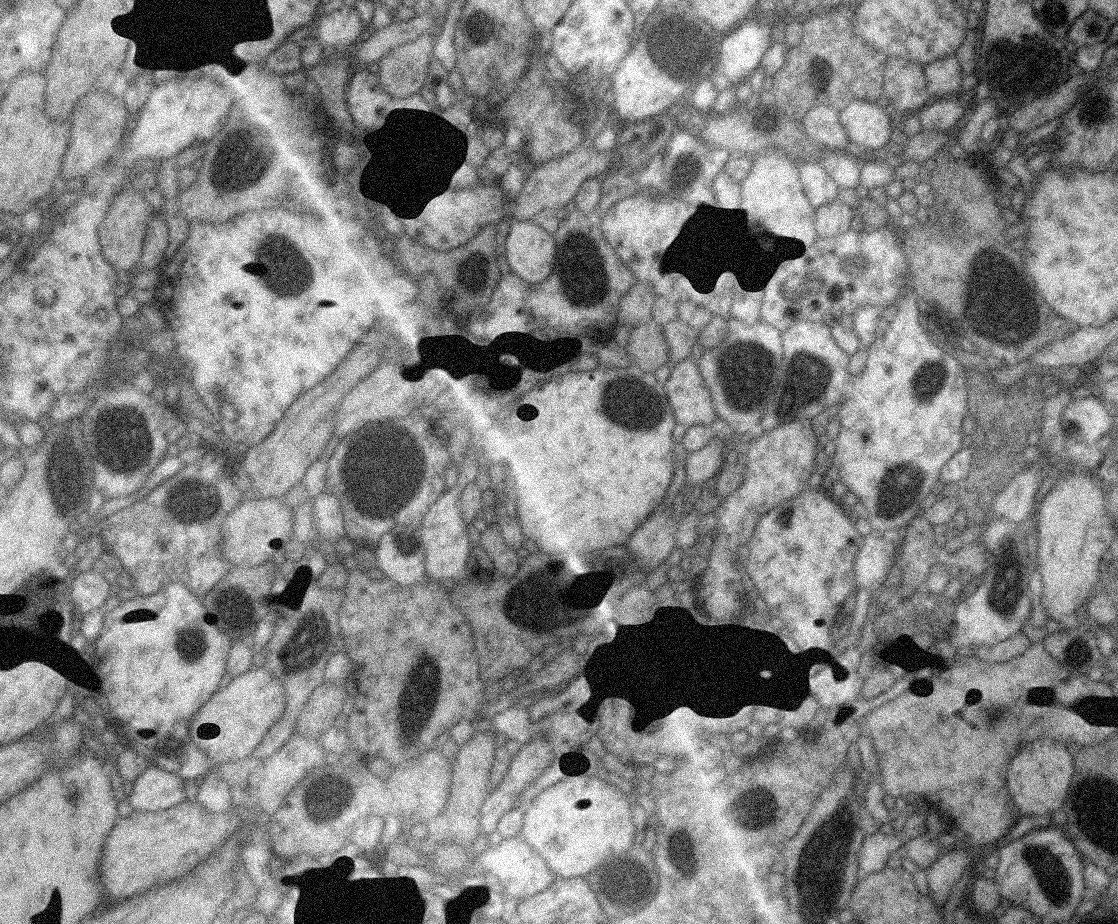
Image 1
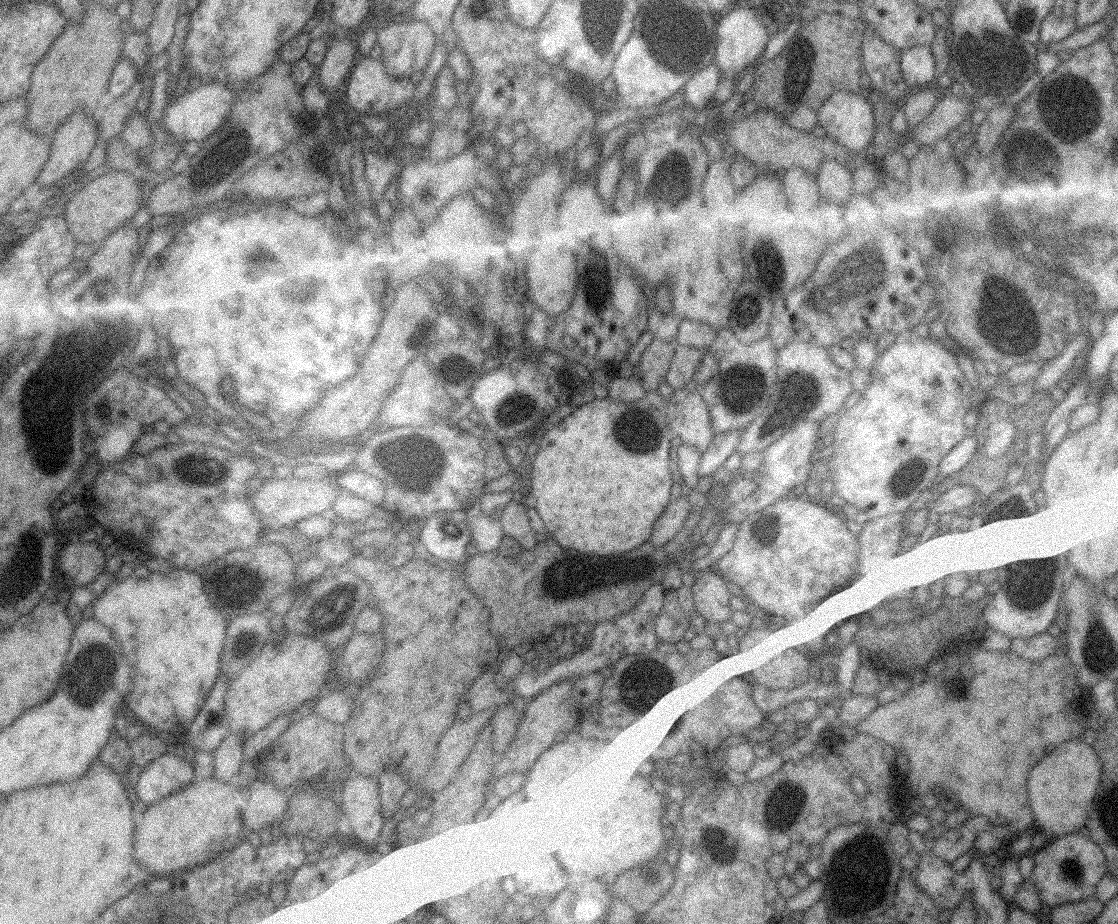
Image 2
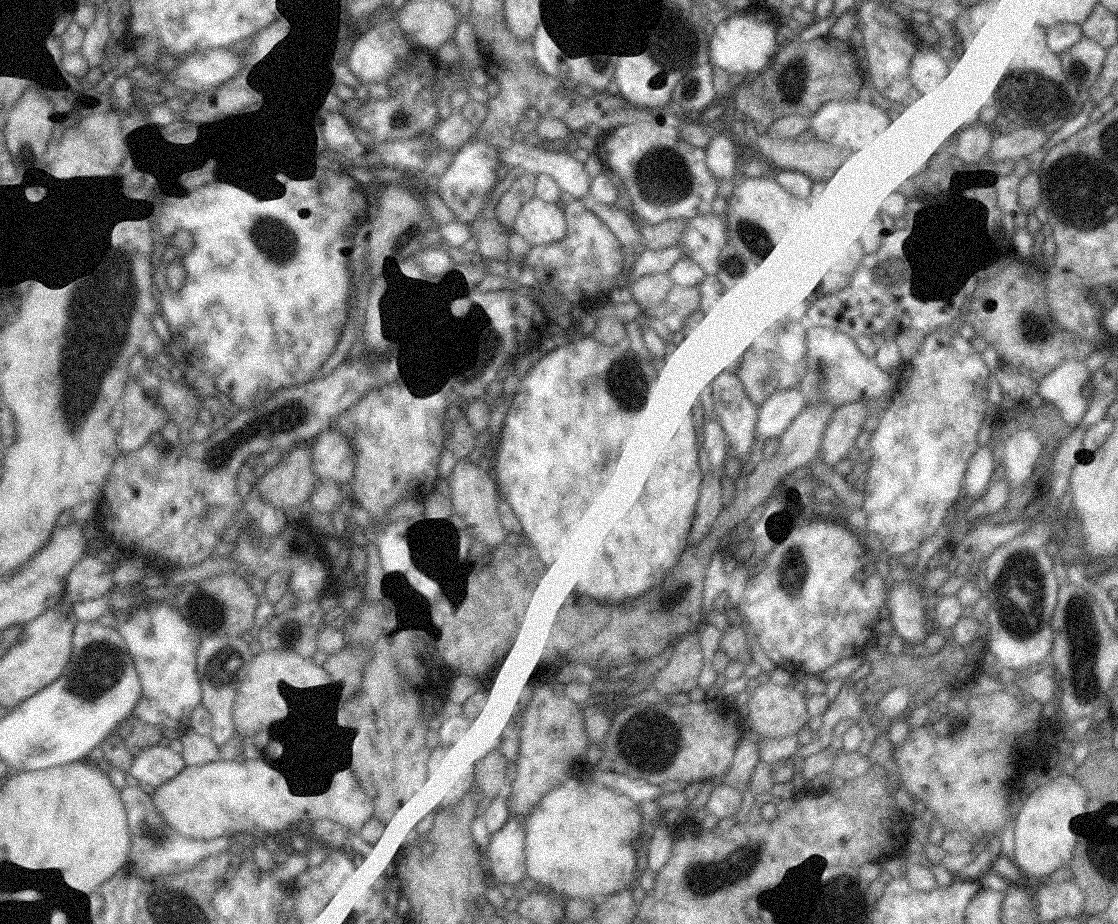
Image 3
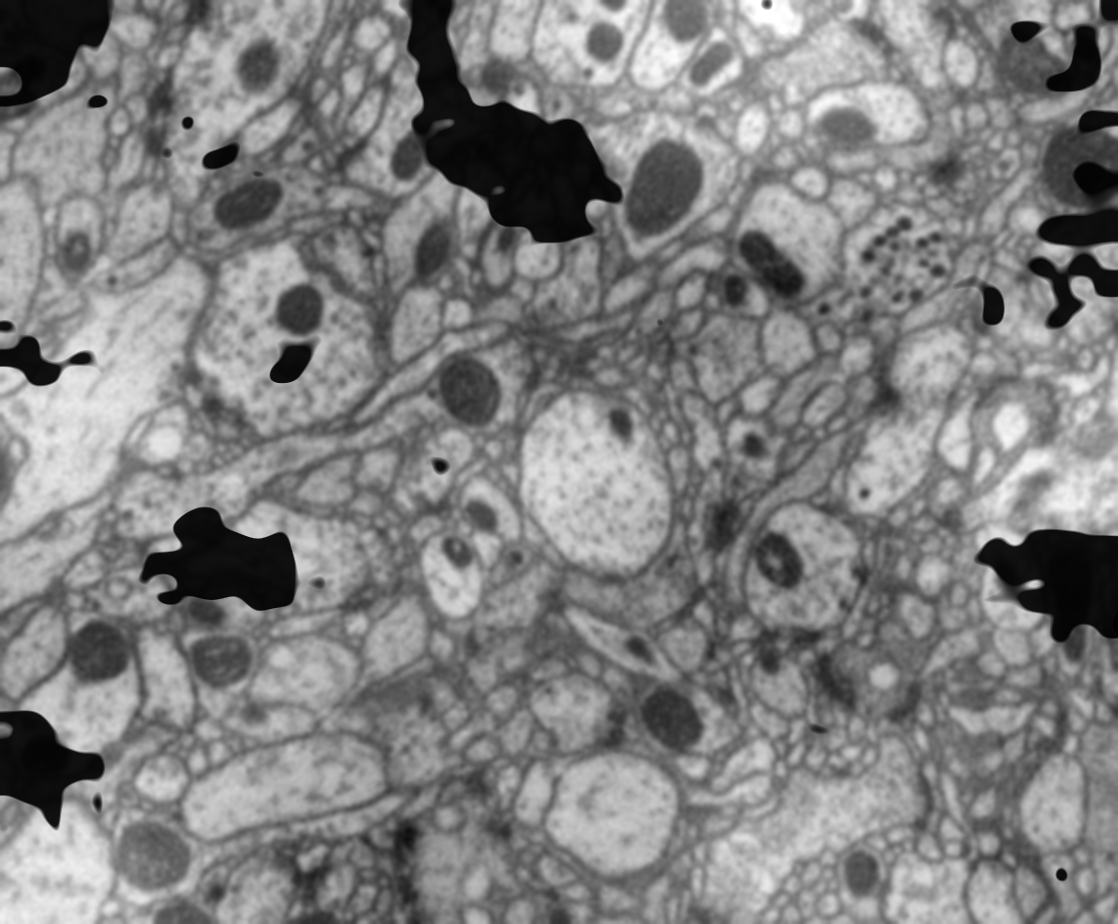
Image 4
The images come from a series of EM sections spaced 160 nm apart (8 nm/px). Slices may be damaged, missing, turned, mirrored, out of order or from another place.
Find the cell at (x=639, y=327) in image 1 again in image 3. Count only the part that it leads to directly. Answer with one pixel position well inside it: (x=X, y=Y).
(x=647, y=292)

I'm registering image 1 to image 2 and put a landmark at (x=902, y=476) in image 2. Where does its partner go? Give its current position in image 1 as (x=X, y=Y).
(x=907, y=478)

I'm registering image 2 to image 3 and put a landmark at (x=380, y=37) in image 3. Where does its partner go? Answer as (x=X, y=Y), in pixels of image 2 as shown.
(x=373, y=57)

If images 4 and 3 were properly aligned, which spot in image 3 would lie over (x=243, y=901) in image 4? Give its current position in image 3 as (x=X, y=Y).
(x=242, y=897)

